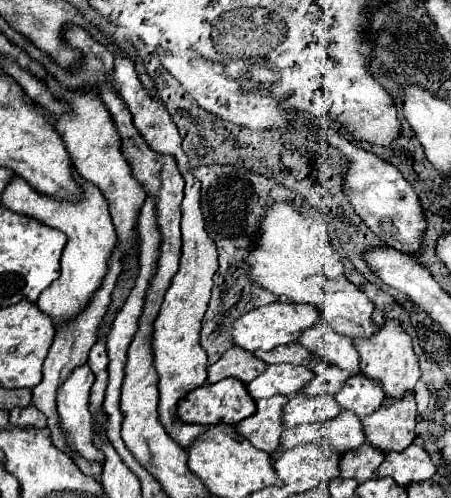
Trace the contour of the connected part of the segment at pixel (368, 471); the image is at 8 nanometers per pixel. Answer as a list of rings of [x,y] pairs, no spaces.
[[[364,442],[356,452],[346,452],[340,458],[340,478],[354,478],[358,482],[376,478],[376,468],[382,464],[384,454],[376,452],[368,442]]]

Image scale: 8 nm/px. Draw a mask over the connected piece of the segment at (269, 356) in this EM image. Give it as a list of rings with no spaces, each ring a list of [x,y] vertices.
[[[292,342],[292,344],[286,344],[286,346],[278,346],[270,352],[254,352],[256,358],[260,358],[262,362],[266,364],[280,364],[280,362],[290,362],[290,364],[302,364],[306,366],[312,358],[312,354],[300,346],[298,342]]]

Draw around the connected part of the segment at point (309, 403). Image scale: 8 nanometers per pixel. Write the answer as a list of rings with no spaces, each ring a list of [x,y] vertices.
[[[292,396],[290,402],[282,410],[282,422],[286,428],[298,426],[298,424],[314,424],[314,422],[326,422],[332,420],[340,408],[336,408],[334,396],[318,396],[318,398],[306,398],[306,396]]]

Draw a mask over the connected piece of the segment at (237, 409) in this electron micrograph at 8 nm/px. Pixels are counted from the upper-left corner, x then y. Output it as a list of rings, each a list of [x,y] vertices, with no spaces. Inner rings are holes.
[[[224,378],[214,384],[202,384],[194,390],[190,390],[184,400],[178,402],[178,418],[186,424],[238,424],[240,420],[248,418],[256,412],[252,396],[248,396],[246,386],[236,378]]]

